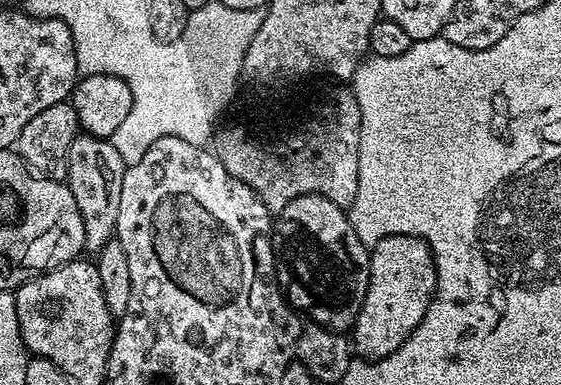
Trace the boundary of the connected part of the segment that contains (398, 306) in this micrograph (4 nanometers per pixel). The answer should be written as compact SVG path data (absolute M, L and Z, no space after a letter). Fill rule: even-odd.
M390 235L376 245L371 246L368 259L370 279L366 287L366 297L356 316L356 324L350 330L350 344L357 358L366 361L380 361L386 355L398 351L406 343L409 335L422 323L422 315L436 294L436 264L427 241L410 235Z

